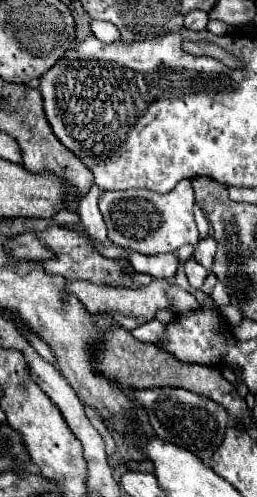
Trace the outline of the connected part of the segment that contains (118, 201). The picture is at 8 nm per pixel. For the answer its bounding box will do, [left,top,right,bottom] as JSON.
[99,181,199,255]

